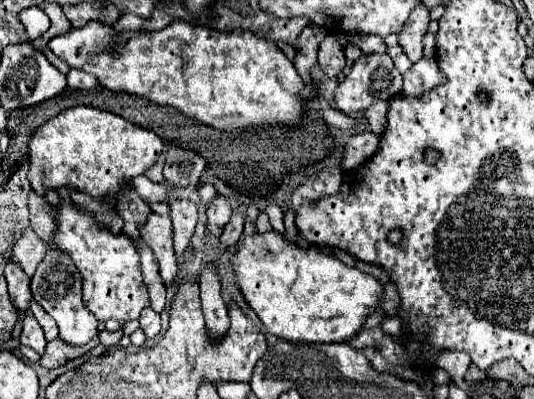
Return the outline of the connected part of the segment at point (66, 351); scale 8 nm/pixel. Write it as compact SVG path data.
M94 336L88 344L84 346L72 346L72 344L66 344L64 340L60 338L54 338L52 342L48 342L46 346L46 352L44 356L40 358L40 366L44 368L58 368L58 366L64 366L68 360L74 360L78 356L84 356L88 350L92 350L94 346L98 346L98 336Z

